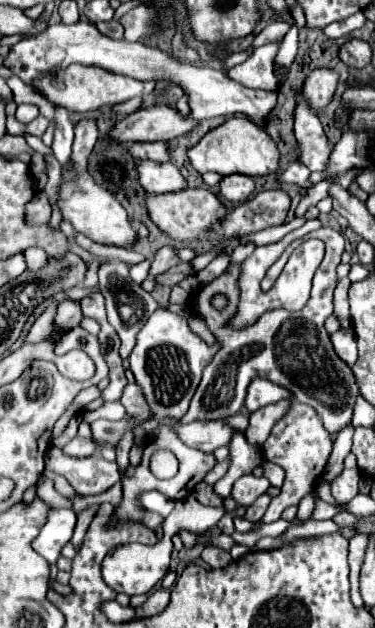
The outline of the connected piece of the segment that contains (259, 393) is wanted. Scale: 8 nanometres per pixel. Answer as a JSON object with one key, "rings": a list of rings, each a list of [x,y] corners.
{"rings":[[[255,378],[249,384],[247,398],[245,398],[245,408],[249,412],[255,412],[263,406],[277,404],[281,400],[291,400],[291,398],[293,398],[293,394],[289,394],[289,390],[285,390],[283,386],[277,386],[273,382],[269,382],[267,378]]]}

